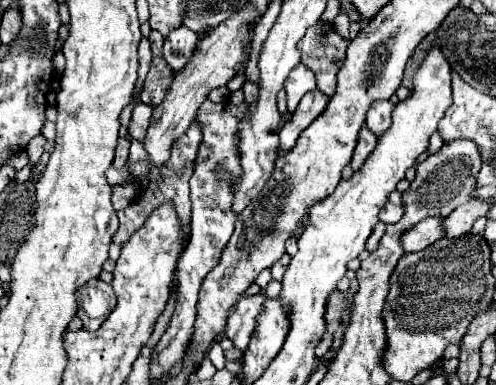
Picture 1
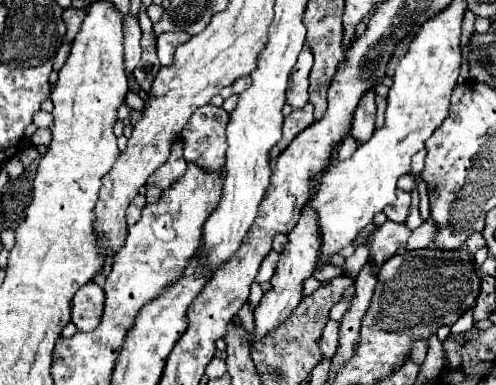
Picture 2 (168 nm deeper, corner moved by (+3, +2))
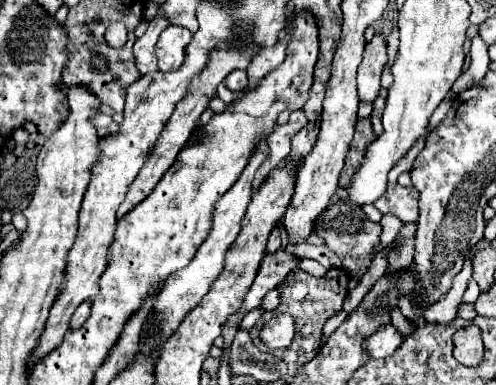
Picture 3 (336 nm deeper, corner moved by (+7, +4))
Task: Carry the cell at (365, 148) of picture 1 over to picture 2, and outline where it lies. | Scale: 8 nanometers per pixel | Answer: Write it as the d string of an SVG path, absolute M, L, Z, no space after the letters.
M368 90L360 102L358 108L354 112L354 122L352 122L352 136L360 142L370 140L370 136L374 134L374 116L376 116L376 102L374 102L376 92Z

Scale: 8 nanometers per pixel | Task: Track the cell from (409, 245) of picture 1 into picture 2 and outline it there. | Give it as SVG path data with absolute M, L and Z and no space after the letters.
M386 220L384 224L374 226L372 222L360 232L360 238L352 244L370 246L370 260L376 268L380 268L388 258L402 250L404 242L408 240L408 234L410 230L404 224L394 224L392 220Z

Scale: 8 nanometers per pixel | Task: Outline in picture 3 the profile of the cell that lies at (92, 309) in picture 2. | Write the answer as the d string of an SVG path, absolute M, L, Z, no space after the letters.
M90 300L82 302L82 304L76 308L76 312L74 312L72 320L70 320L70 328L72 328L72 330L82 328L82 324L84 324L84 322L88 320L88 316L90 316L90 308L92 308L92 302L90 302Z

